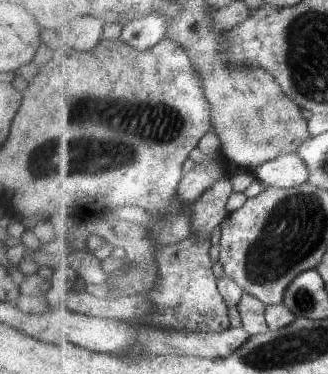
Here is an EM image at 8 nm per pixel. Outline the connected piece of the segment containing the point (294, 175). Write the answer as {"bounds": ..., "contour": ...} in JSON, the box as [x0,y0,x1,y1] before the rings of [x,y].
{"bounds":[254,153,309,188],"contour":[[[298,153],[269,160],[254,170],[255,176],[268,187],[290,188],[307,181],[309,170]]]}

